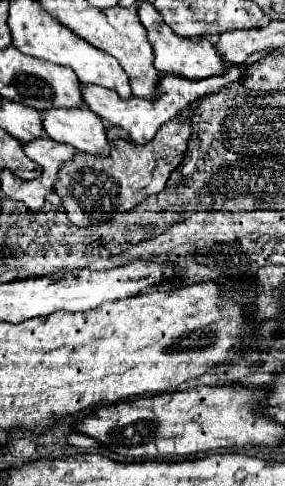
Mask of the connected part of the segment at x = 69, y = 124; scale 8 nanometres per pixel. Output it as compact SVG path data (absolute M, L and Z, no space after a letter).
M52 107L50 111L42 111L42 123L44 131L50 139L58 143L66 143L76 147L78 151L86 151L92 155L108 155L110 145L106 141L106 127L98 115L94 115L88 107L76 107L76 109L66 109L66 107Z

